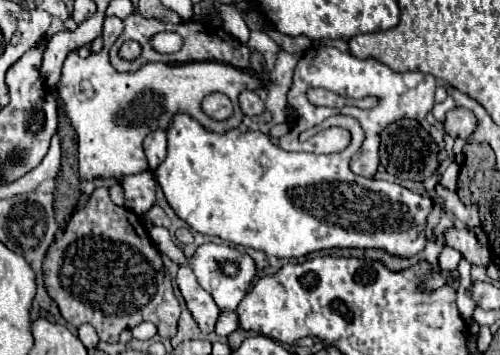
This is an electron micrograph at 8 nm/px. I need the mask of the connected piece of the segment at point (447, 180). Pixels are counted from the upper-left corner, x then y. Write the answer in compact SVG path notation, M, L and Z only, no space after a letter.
M450 162L444 176L442 176L442 186L446 186L448 190L456 190L456 182L458 182L458 172L460 172L460 164Z

